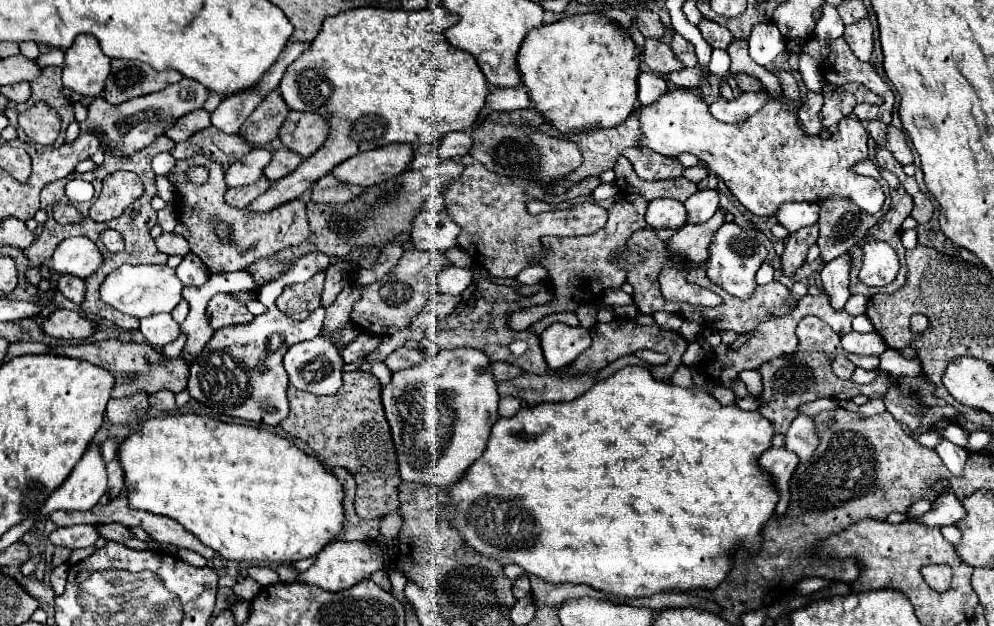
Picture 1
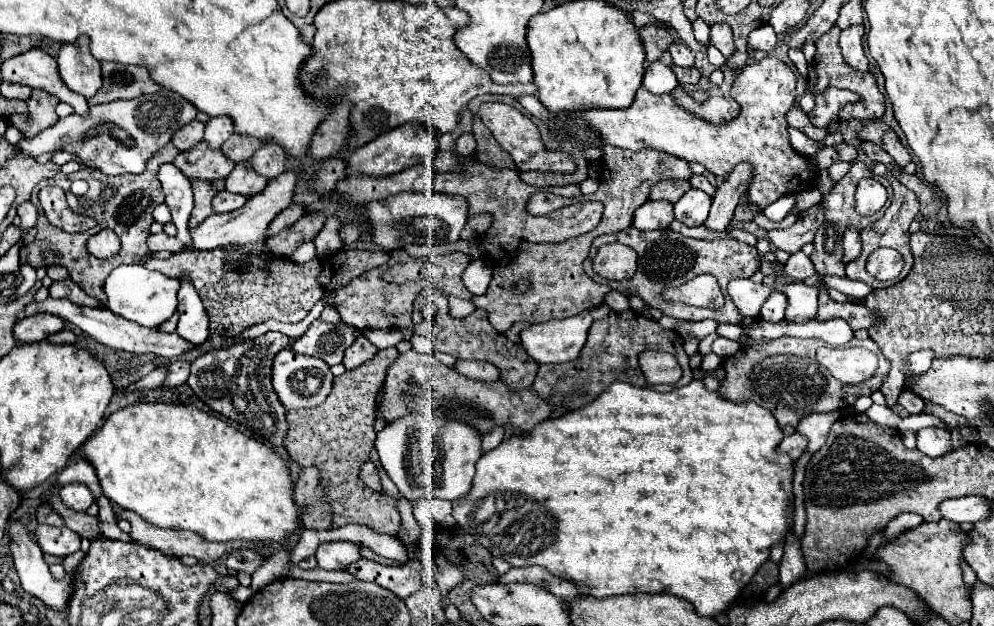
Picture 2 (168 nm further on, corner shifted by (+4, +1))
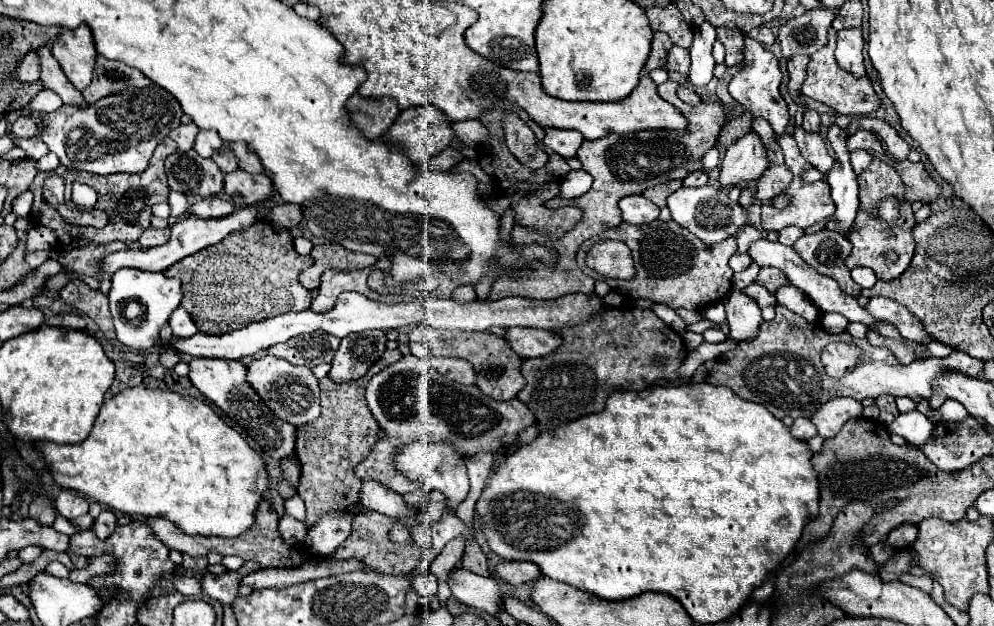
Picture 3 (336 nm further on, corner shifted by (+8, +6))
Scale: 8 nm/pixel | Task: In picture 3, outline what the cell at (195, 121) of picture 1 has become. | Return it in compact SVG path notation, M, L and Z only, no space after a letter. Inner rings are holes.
M190 122L190 124L180 124L178 128L174 128L172 132L170 132L170 138L178 144L178 150L190 150L192 146L194 146L194 138L196 138L196 134L200 132L200 128L194 124L194 122Z

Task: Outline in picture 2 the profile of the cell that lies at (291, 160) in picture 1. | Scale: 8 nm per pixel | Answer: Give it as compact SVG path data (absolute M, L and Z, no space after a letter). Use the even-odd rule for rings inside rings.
M262 145L250 159L252 169L268 179L278 177L286 171L286 155L276 145Z

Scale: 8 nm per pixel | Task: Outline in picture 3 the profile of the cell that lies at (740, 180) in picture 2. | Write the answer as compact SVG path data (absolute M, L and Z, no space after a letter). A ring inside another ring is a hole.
M750 132L726 150L720 164L720 184L722 188L732 188L742 182L748 184L758 180L768 166L770 162L760 136Z

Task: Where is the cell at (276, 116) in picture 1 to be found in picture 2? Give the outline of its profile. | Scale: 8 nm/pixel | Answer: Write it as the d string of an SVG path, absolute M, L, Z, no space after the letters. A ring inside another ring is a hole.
M230 137L224 145L222 145L222 153L234 161L234 163L242 163L242 161L248 161L256 149L260 149L262 143L260 141L254 141L252 137Z

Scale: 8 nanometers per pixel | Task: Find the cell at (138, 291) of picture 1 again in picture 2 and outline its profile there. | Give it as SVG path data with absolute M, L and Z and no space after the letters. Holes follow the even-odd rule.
M138 263L120 265L118 269L114 269L114 273L110 273L110 277L104 283L104 291L108 295L106 307L118 317L124 317L128 321L134 321L150 329L162 325L166 319L172 317L172 313L176 311L176 303L178 303L176 301L178 289L180 289L178 279L170 279L158 271L148 271Z

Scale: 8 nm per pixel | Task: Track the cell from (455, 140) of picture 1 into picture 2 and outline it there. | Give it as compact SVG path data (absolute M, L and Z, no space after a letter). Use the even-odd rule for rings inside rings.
M462 133L458 139L456 139L456 151L460 155L472 155L476 149L476 139L472 133Z

